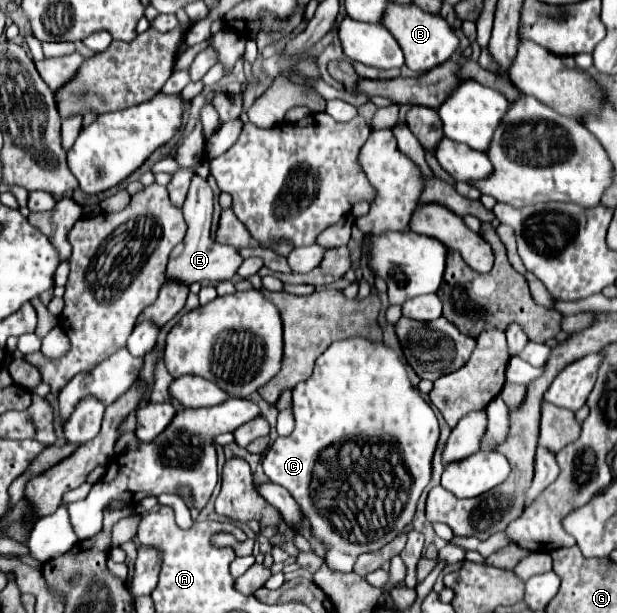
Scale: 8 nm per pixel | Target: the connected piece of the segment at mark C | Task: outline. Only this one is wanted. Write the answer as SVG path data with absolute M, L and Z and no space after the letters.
M361 337L335 341L317 359L313 375L293 389L293 415L293 433L277 437L263 457L265 475L293 495L309 521L311 535L325 545L327 565L333 571L349 573L361 553L381 549L411 523L421 491L431 481L431 461L439 439L437 417L431 405L409 383L407 365L397 353L383 343L373 343Z

